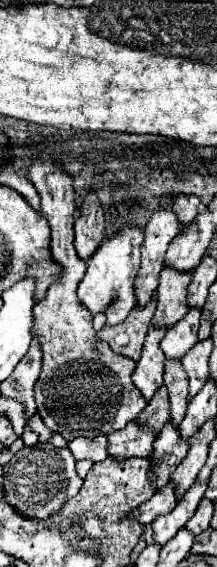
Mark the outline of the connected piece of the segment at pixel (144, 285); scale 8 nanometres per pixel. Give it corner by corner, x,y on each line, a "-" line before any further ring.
157,207
145,227
145,243
141,245
141,269
135,279
137,305
145,305
159,283
159,273
165,267
165,251
173,237
181,231
181,223
173,209

